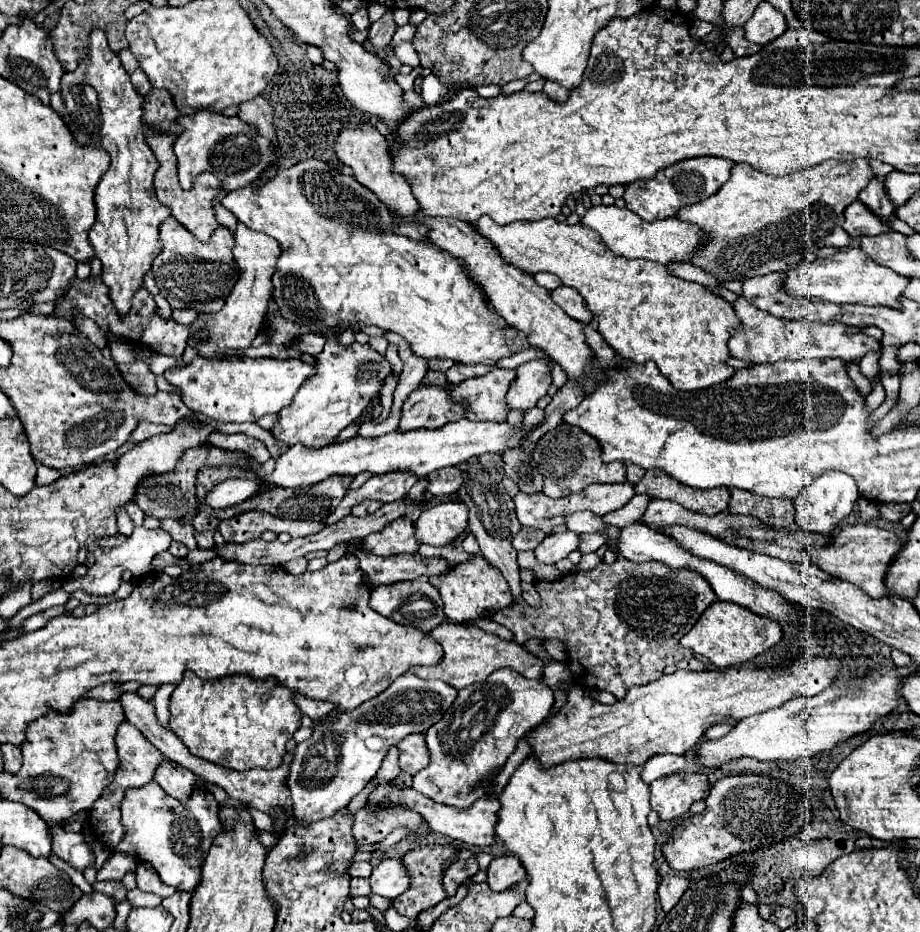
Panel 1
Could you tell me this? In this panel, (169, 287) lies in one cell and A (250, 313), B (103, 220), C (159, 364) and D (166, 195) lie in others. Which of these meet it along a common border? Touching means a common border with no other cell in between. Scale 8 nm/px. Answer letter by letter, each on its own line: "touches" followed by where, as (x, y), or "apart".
A: touches (234, 284)
B: touches (160, 241)
C: apart
D: touches (192, 232)

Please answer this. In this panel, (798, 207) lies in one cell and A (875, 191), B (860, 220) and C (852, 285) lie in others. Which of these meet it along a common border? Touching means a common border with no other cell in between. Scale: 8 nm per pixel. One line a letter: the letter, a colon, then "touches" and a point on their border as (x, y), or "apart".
A: touches (864, 188)
B: touches (843, 220)
C: touches (792, 264)

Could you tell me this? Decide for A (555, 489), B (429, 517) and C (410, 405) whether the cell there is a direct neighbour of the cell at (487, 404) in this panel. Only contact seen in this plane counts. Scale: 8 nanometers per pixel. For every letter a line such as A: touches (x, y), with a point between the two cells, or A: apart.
A: apart
B: apart
C: touches (456, 402)

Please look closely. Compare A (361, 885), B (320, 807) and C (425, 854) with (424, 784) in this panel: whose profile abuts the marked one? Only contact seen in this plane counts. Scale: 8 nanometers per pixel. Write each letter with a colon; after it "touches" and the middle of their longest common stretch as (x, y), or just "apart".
A: apart
B: touches (444, 714)
C: apart

